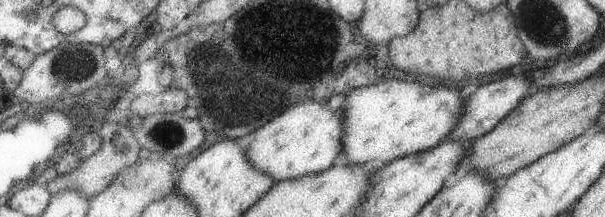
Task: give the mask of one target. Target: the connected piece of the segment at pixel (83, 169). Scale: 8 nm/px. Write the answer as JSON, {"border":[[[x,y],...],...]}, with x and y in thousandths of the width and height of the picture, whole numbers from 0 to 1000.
{"border":[[[172,571],[169,608],[164,608],[164,618],[169,627],[170,664],[159,710],[142,728],[126,783],[119,783],[119,793],[111,802],[96,802],[76,848],[86,899],[99,894],[106,876],[129,876],[136,903],[150,917],[165,894],[165,885],[172,885],[175,866],[180,866],[202,783],[221,765],[233,737],[231,654],[221,627],[215,571],[210,581],[202,581],[202,571]]]}

